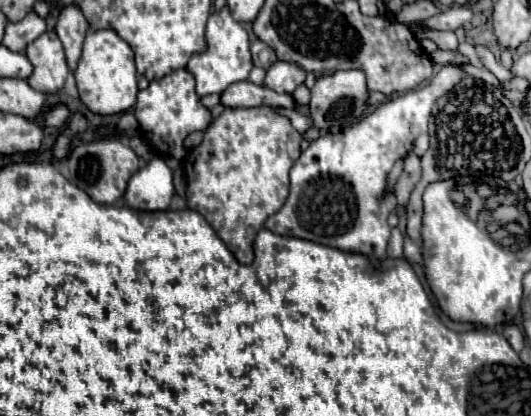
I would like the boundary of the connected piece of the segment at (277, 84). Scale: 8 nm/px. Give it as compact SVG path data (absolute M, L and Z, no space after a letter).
M276 61L264 79L264 85L278 91L278 93L292 93L298 85L302 85L306 79L306 71L300 71L296 63L284 63Z

